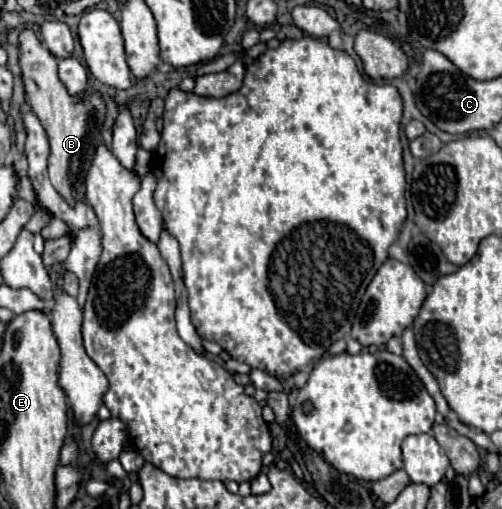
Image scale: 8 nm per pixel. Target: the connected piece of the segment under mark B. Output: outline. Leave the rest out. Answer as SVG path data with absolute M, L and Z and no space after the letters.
M25 28L19 36L21 42L21 58L19 66L23 72L25 92L29 96L31 110L41 120L47 136L49 136L49 180L55 190L65 198L69 206L85 200L85 178L87 168L91 166L95 144L101 136L101 124L105 118L105 104L97 92L85 90L83 96L69 96L67 88L57 76L57 60L47 52L37 34L31 28Z

